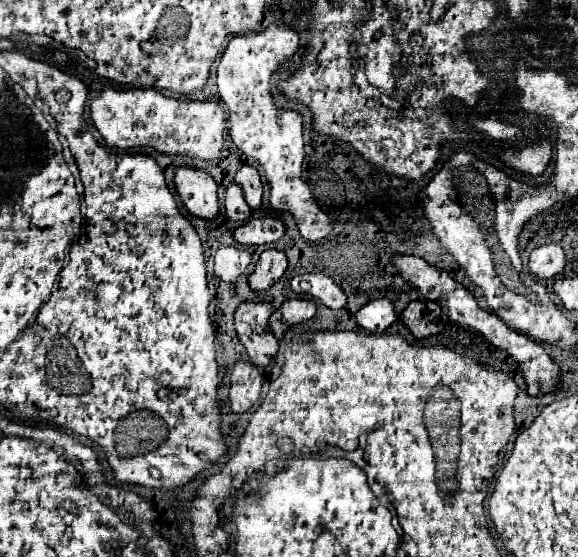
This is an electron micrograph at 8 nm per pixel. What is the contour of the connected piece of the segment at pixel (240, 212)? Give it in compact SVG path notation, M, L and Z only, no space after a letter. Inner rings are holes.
M230 183L230 187L226 189L226 217L234 223L242 223L244 219L250 219L252 209L246 205L246 201L242 199L242 189L236 183Z

